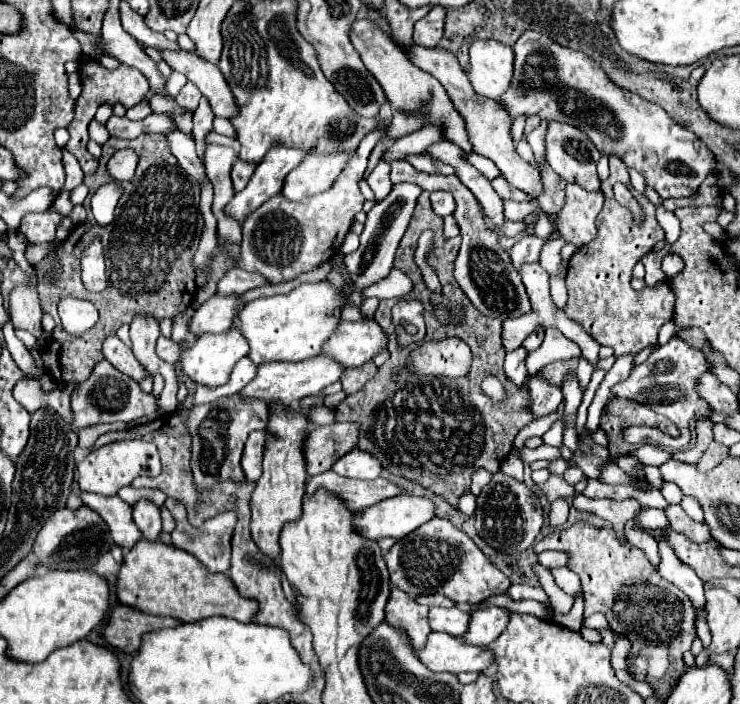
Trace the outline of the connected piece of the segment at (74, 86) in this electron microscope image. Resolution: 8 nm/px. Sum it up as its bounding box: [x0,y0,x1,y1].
[68,72,82,99]

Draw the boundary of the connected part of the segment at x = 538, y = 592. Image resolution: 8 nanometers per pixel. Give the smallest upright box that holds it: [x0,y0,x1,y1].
[507,584,551,604]

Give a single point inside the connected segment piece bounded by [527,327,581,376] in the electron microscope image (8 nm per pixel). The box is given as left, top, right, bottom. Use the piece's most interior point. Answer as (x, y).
(555, 346)

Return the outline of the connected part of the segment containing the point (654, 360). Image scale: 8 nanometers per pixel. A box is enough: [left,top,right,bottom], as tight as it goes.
[611,338,709,424]

